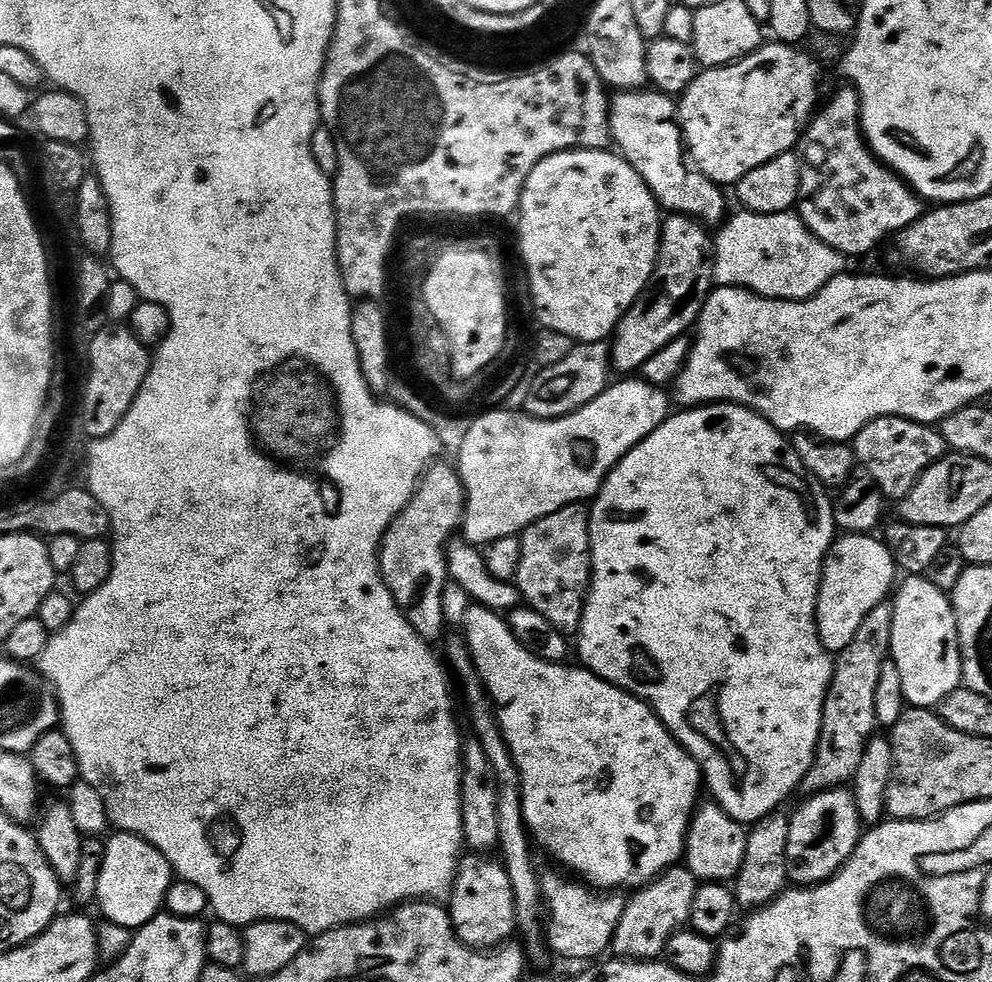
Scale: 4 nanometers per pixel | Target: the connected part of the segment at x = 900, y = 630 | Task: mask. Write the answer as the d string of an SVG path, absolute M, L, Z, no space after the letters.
M912 574L899 581L890 603L894 614L890 658L898 666L902 694L913 708L935 709L946 694L961 687L964 678L956 612L949 593L938 590L938 586L923 575Z

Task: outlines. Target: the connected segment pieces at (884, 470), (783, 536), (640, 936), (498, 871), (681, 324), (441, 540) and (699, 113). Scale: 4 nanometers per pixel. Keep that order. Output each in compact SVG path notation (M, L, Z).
M880 416L871 420L856 435L854 451L856 463L863 475L874 478L878 490L882 490L889 501L899 502L906 498L906 494L910 494L921 474L946 455L949 447L935 427L901 416Z
M705 404L687 410L680 410L680 413L669 415L664 423L656 427L641 444L631 448L619 462L612 467L608 477L600 486L600 491L596 493L591 501L592 508L588 512L588 533L590 534L590 550L592 551L592 582L588 585L588 599L584 602L584 613L580 619L580 626L574 636L574 648L580 651L579 663L587 668L595 676L601 676L606 682L618 686L623 692L628 692L631 696L637 696L644 703L650 705L656 711L657 718L672 732L672 737L678 741L687 752L698 762L702 773L703 783L712 791L711 799L719 804L730 818L734 818L738 823L751 826L762 818L766 818L770 813L777 811L781 807L780 803L787 798L793 791L799 789L804 776L810 770L814 762L814 754L818 746L820 737L820 727L822 726L822 714L824 713L824 703L828 687L832 681L833 657L824 649L818 634L816 625L816 599L820 593L820 571L824 568L824 557L832 548L833 540L837 539L838 529L832 517L833 501L829 493L823 487L817 486L812 477L802 466L798 458L795 447L786 441L785 433L778 431L766 418L762 418L757 412L743 404Z
M677 866L667 868L649 884L635 889L627 897L622 922L618 922L618 928L614 930L611 951L625 960L641 962L652 962L663 957L669 938L688 924L697 887L695 874L687 866Z
M468 854L456 865L452 891L446 900L456 937L466 946L487 950L507 944L517 935L514 892L503 863L488 854Z
M668 214L663 217L660 225L660 249L650 282L645 286L640 298L634 302L634 306L630 306L628 313L622 317L610 340L610 364L615 371L617 368L620 374L635 373L644 365L646 358L658 354L658 350L662 350L662 346L666 346L674 338L685 335L699 320L702 306L714 287L710 259L714 240L710 232L708 236L708 232L709 229L705 225L690 216Z
M433 463L420 477L416 493L412 495L408 505L393 518L392 524L384 532L384 537L380 539L378 555L380 577L386 582L394 602L400 607L401 614L408 619L410 626L414 626L416 633L429 642L435 642L436 639L439 641L445 635L446 621L442 594L448 580L446 549L449 539L457 535L464 519L464 483L460 481L459 471L453 465L451 468L448 464L440 463Z
M764 42L761 43L760 49L756 52L751 52L749 56L743 56L742 59L735 60L732 64L724 64L721 68L704 68L703 70L697 71L696 77L692 79L690 86L682 93L678 100L680 133L684 136L687 159L694 165L695 171L701 172L715 184L734 186L746 174L750 174L750 170L758 170L758 166L770 162L775 156L781 156L783 152L793 151L800 139L800 133L807 128L809 120L812 119L814 113L817 111L818 105L821 103L820 68L822 68L820 60L807 51L801 50L795 44Z

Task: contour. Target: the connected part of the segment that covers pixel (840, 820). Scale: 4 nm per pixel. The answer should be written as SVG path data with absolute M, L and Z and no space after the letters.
M847 787L814 792L796 813L790 816L790 838L786 838L786 870L796 886L824 884L843 868L860 844L862 821Z

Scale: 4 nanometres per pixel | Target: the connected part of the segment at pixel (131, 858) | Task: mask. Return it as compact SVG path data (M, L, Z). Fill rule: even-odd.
M117 831L115 835L109 840L107 837L103 845L104 857L98 874L95 903L110 923L135 930L161 915L174 873L168 859L150 842L129 832Z

